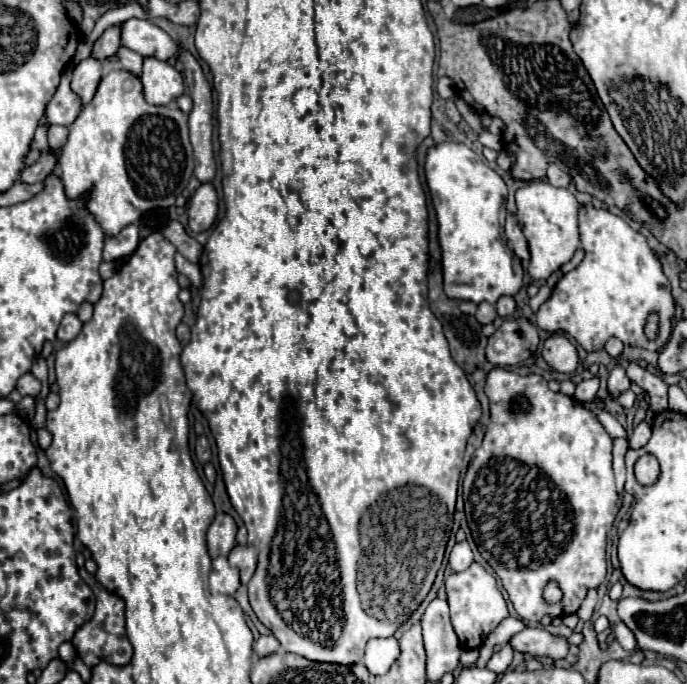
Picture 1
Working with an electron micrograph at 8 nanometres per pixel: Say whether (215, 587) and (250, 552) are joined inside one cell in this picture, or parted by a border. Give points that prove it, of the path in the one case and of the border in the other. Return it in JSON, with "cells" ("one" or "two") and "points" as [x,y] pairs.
{"cells":"two","points":[[227,556],[228,561],[235,568],[238,568],[241,584]]}

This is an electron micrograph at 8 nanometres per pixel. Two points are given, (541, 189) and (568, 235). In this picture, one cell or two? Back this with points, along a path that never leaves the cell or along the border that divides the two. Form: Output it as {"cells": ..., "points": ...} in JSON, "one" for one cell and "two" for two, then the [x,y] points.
{"cells":"one","points":[[556,211]]}

